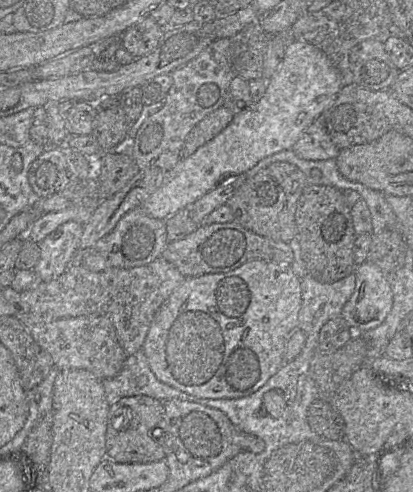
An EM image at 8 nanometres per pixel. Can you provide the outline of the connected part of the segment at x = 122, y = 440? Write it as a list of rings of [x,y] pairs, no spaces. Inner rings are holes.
[[[146,395],[121,398],[110,405],[106,431],[107,457],[120,463],[149,463],[165,461],[163,447],[154,437],[156,427],[164,427],[164,402]]]

